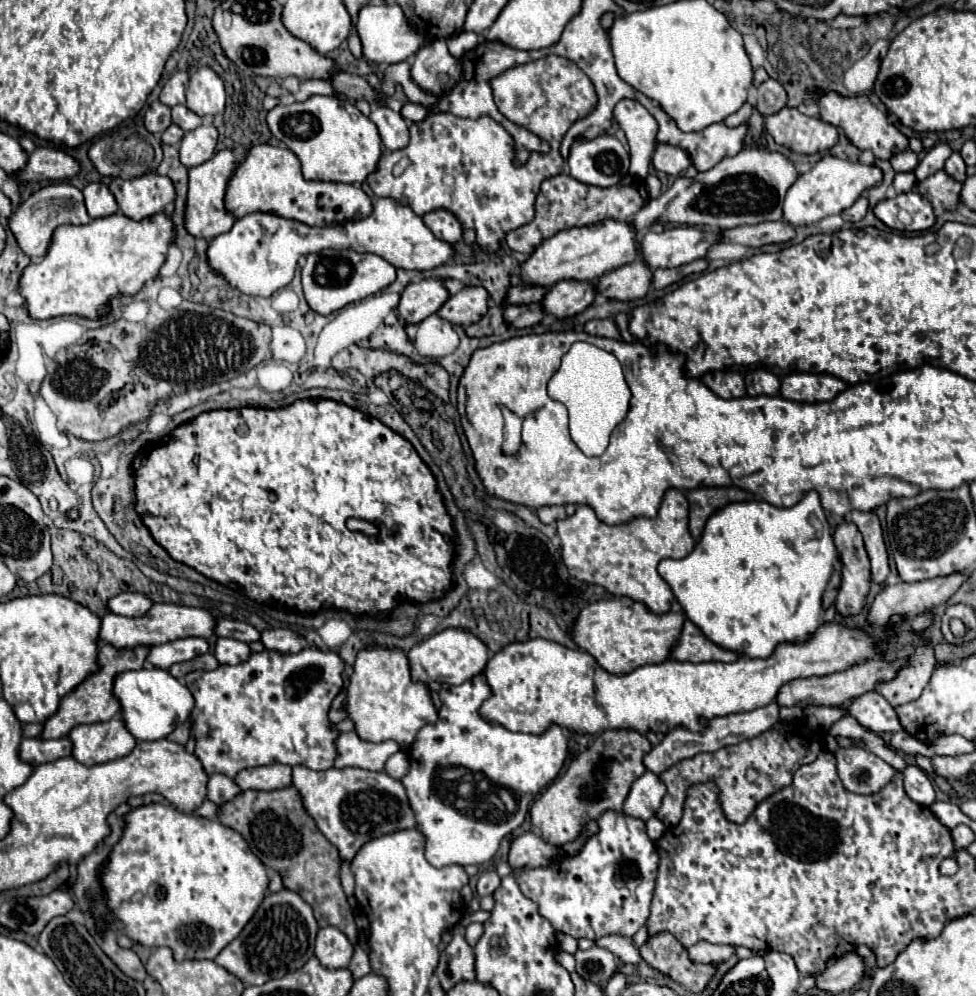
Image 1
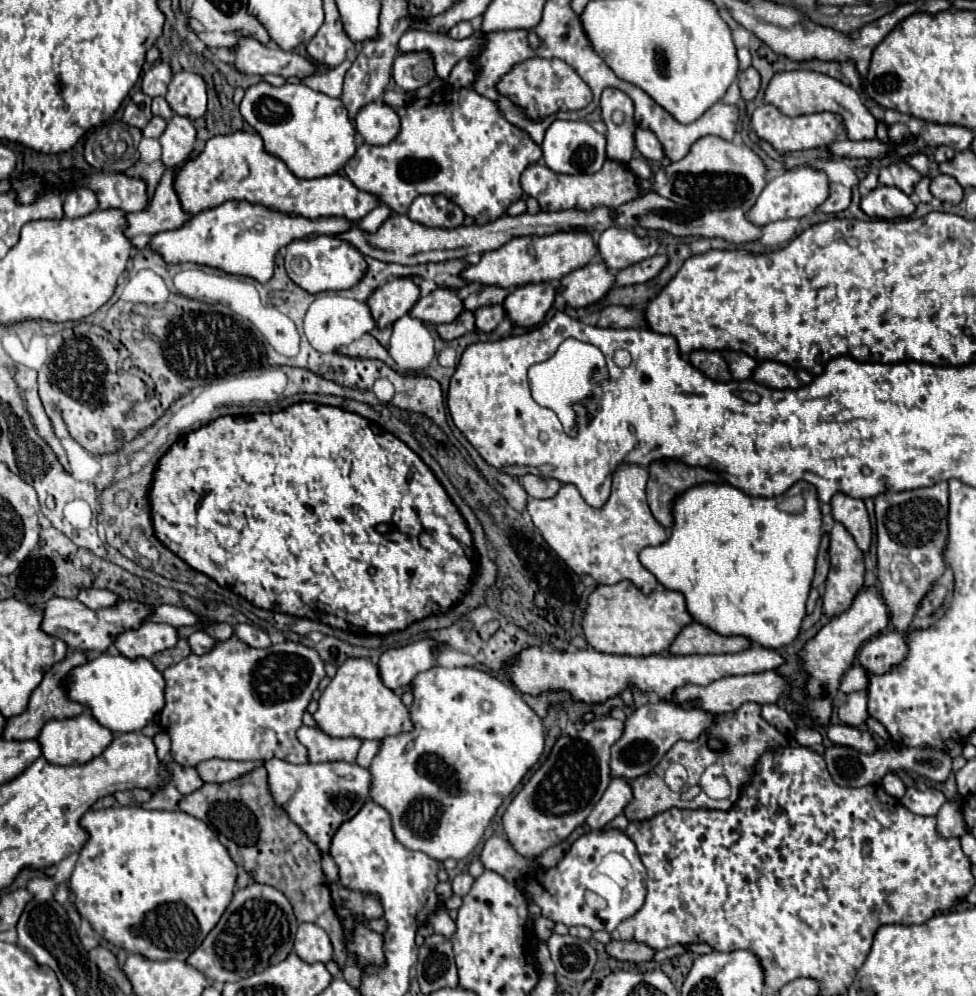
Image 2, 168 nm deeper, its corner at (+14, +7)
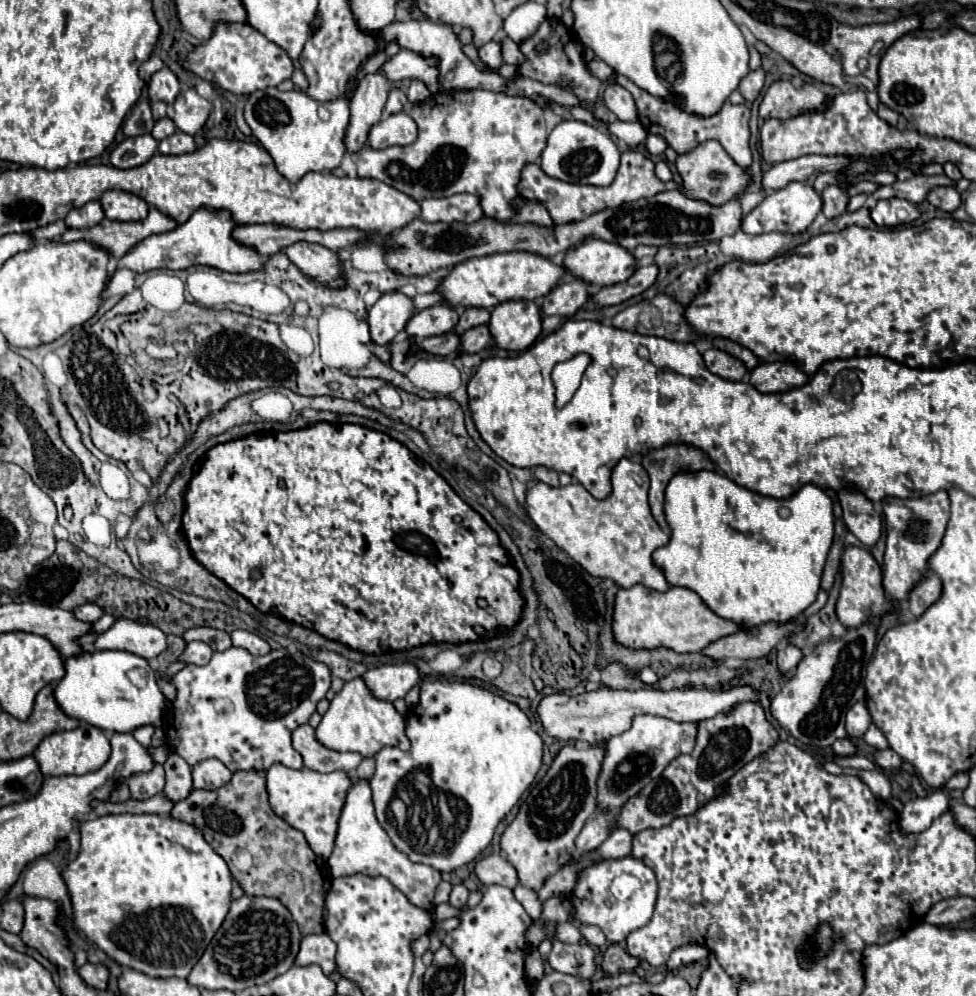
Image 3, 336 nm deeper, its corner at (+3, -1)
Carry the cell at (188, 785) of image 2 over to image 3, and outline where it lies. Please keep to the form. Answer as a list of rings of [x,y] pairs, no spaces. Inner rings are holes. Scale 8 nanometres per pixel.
[[[172,752],[164,762],[164,770],[166,770],[166,786],[162,794],[172,802],[184,800],[192,790],[192,768],[186,764],[184,758]]]

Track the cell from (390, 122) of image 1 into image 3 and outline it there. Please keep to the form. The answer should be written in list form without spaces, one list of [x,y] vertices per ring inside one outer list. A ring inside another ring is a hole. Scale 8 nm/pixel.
[[[396,112],[386,118],[382,118],[378,124],[372,126],[368,144],[372,148],[388,148],[388,146],[408,146],[416,140],[418,126],[416,122],[404,114]]]

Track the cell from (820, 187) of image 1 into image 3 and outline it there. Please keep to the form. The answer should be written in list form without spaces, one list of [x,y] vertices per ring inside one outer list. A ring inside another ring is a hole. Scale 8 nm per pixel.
[[[792,182],[780,190],[764,196],[764,200],[750,214],[746,214],[742,218],[740,230],[746,234],[768,234],[768,232],[798,234],[798,232],[804,232],[812,224],[812,220],[816,218],[820,208],[822,208],[820,194],[814,192],[812,186],[806,186],[802,182]]]

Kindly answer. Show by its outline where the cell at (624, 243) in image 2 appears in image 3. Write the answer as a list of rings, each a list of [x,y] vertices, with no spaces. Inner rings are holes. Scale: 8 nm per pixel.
[[[586,240],[562,260],[564,270],[592,286],[612,286],[628,280],[634,272],[634,258],[618,244],[604,240]]]

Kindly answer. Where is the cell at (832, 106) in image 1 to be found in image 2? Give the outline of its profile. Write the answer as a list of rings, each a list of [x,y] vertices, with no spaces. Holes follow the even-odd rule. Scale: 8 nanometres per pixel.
[[[793,70],[793,72],[779,72],[771,78],[769,88],[765,92],[765,102],[777,106],[783,114],[787,116],[801,116],[801,114],[815,114],[815,112],[833,112],[837,116],[841,116],[849,140],[873,140],[875,138],[875,130],[877,130],[877,120],[873,118],[873,114],[867,110],[867,106],[861,102],[859,94],[839,82],[833,80],[825,74],[819,72],[811,72],[811,70]]]

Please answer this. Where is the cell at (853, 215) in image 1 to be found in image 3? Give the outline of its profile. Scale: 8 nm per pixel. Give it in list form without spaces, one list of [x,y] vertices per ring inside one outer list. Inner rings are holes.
[[[826,186],[820,194],[822,198],[822,214],[826,218],[836,218],[840,214],[844,214],[846,204],[848,204],[848,196],[844,188],[838,186]]]

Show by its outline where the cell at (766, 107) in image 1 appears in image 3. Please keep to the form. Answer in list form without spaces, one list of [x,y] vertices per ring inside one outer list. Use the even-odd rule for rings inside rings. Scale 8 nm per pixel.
[[[758,68],[758,70],[752,70],[752,72],[748,72],[748,74],[744,76],[744,80],[740,82],[738,90],[740,90],[740,94],[742,94],[748,102],[752,102],[752,100],[760,94],[762,86],[764,86],[764,70]]]

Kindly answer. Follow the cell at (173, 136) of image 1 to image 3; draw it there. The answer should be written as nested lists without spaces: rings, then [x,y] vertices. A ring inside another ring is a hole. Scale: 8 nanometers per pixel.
[[[160,118],[156,124],[154,124],[154,128],[152,128],[152,136],[160,142],[160,140],[164,140],[166,136],[170,136],[170,134],[174,134],[176,132],[176,126],[174,126],[174,122],[170,120],[170,118]]]

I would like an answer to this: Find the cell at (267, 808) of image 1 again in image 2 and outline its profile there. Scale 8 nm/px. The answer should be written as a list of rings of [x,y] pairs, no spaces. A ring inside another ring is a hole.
[[[263,766],[225,784],[203,784],[203,788],[187,794],[179,802],[179,808],[211,826],[221,844],[229,848],[233,860],[251,872],[255,882],[281,890],[293,904],[299,922],[313,922],[321,926],[335,948],[333,960],[339,968],[345,966],[347,940],[341,920],[333,908],[329,882],[321,870],[321,852],[287,816],[287,812],[275,804],[267,784],[267,770]]]

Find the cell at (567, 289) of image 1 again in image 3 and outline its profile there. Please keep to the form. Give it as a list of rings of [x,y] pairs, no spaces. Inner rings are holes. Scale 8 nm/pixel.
[[[502,302],[490,310],[488,330],[498,348],[526,350],[542,330],[540,318],[542,314],[536,302]]]

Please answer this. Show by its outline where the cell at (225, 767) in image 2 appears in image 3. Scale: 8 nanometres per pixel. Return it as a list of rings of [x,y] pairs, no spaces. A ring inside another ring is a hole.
[[[202,760],[200,764],[192,766],[192,786],[214,790],[226,784],[232,778],[232,772],[220,760]]]

